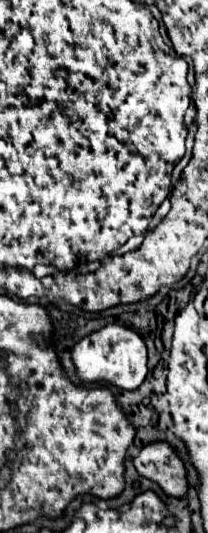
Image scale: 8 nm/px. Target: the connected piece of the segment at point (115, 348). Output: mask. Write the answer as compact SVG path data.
M106 325L84 339L80 339L72 347L72 363L76 367L76 377L82 383L100 383L100 385L114 385L118 389L134 391L138 389L148 373L146 367L146 345L142 337L122 325Z

